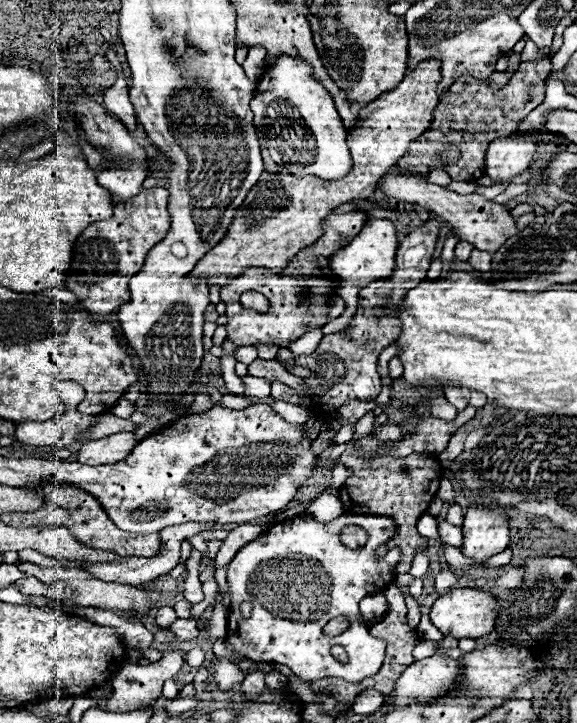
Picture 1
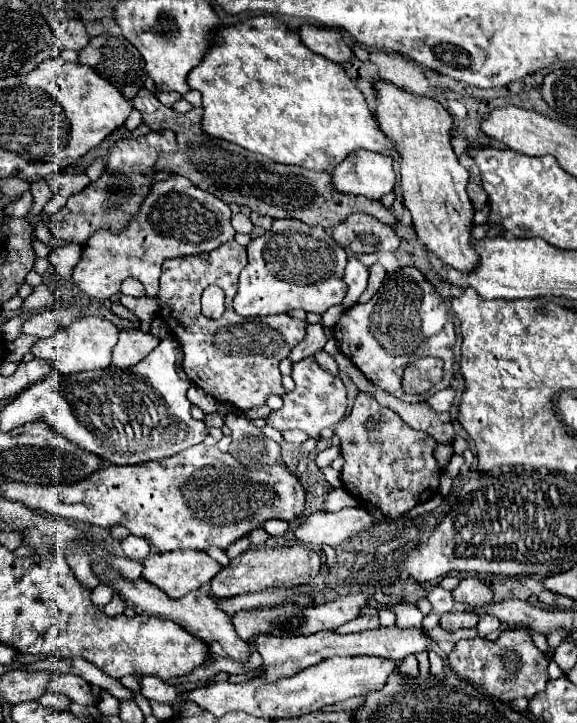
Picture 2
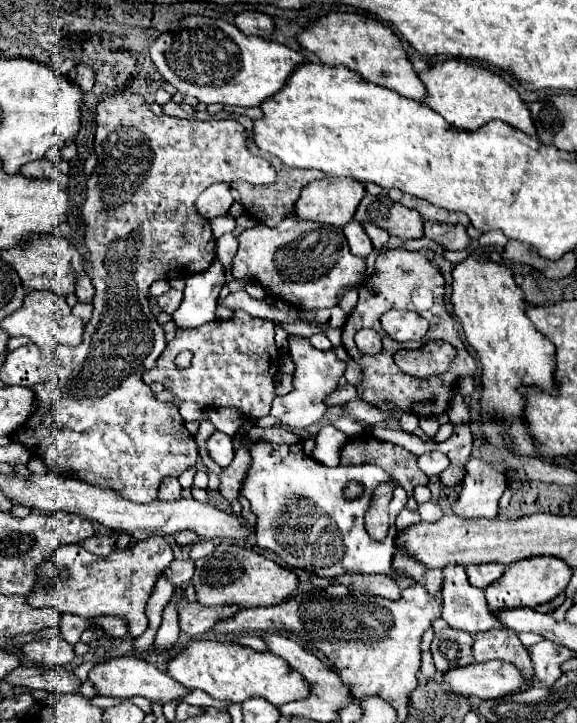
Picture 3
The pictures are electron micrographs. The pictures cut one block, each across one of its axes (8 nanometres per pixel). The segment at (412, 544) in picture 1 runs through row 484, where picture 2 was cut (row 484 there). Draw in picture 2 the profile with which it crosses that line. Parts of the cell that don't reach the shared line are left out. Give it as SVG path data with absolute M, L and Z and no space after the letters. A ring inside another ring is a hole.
M360 392L350 414L336 424L344 466L340 478L344 488L358 500L378 506L384 514L400 518L406 510L430 500L438 492L440 468L432 456L436 440L412 430L394 410L380 406L370 394Z

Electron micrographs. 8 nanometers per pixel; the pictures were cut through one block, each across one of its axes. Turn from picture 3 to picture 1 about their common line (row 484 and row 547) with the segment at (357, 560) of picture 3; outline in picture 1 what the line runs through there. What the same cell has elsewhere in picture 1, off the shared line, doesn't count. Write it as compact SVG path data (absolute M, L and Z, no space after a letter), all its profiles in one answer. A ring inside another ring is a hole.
M342 514L330 522L296 516L272 526L268 532L240 548L228 564L228 584L234 602L228 614L226 642L236 654L252 662L286 664L294 676L306 682L322 678L360 682L374 676L382 668L386 642L368 634L368 624L362 618L358 604L362 598L388 588L388 582L394 582L400 548L388 550L388 556L382 562L374 558L376 548L394 536L394 520L378 514ZM346 524L362 526L368 532L364 548L350 550L340 542L338 534ZM240 602L252 604L250 618L240 614ZM334 616L346 616L350 628L340 636L328 638L322 634L322 628ZM336 644L346 648L350 656L348 664L334 660L330 654L330 648Z

